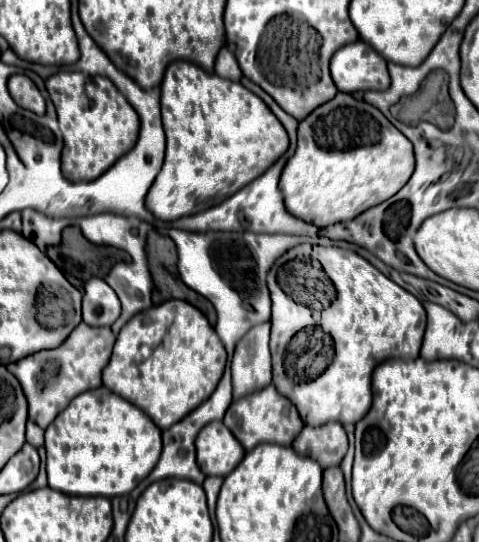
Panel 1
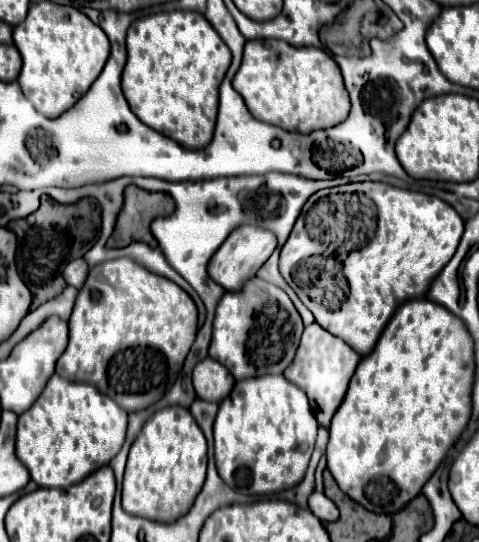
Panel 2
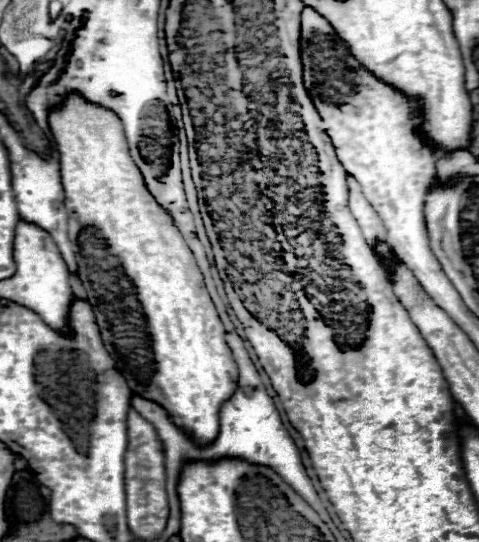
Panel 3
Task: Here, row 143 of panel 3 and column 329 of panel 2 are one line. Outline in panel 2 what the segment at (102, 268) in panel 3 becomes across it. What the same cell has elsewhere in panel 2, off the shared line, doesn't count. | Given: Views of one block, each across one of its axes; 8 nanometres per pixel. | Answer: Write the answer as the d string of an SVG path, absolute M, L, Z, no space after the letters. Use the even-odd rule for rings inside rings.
M248 40L244 46L242 64L232 80L232 86L244 98L248 110L258 120L276 124L288 132L296 130L300 134L308 134L312 130L336 126L342 120L346 120L348 110L350 110L350 98L348 98L340 68L334 62L334 58L320 48L310 48L310 46L296 48L284 40Z

